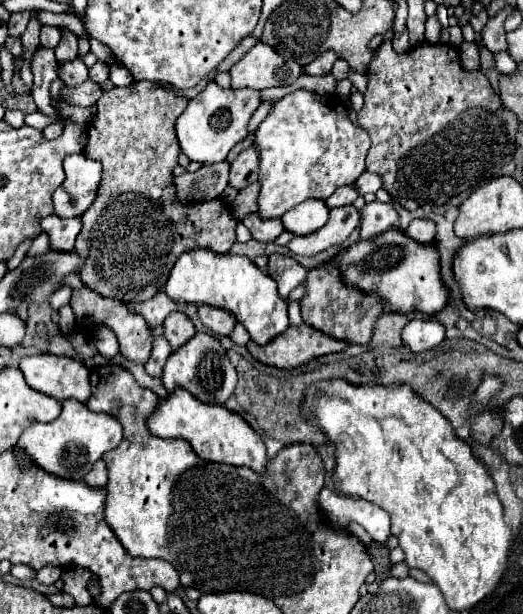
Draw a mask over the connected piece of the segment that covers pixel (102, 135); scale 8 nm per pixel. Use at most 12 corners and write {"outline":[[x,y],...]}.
{"outline":[[113,88],[87,124],[103,164],[79,278],[153,298],[183,252],[227,254],[223,200],[177,202],[187,98]]}

